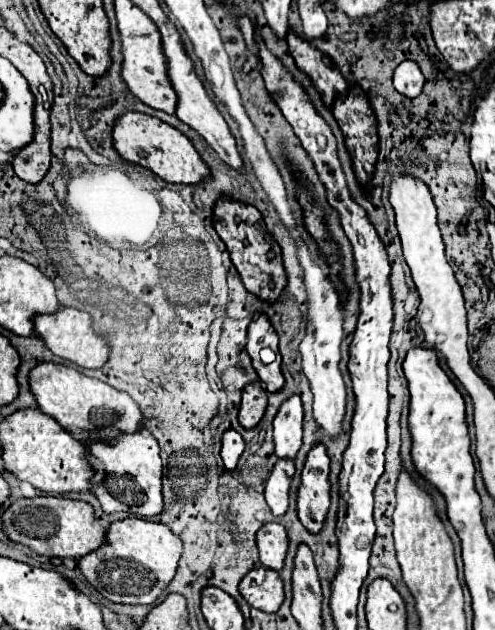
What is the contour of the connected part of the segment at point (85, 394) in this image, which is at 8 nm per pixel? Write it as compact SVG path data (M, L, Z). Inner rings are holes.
M43 362L31 370L29 384L31 384L31 392L37 398L39 410L53 416L63 426L63 430L75 434L81 440L111 442L119 434L139 432L145 424L143 412L127 392L115 390L109 384L97 378L89 378L75 368Z

